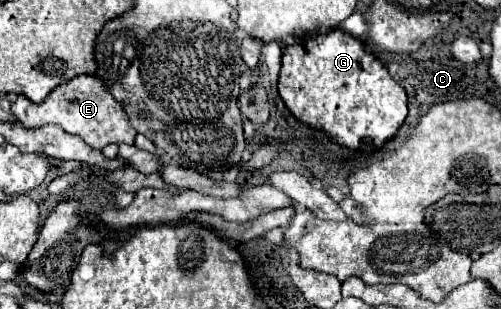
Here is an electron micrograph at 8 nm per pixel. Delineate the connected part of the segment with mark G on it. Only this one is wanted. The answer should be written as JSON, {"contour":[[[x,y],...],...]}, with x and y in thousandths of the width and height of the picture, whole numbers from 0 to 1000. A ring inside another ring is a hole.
{"contour":[[[679,91],[563,149],[555,298],[599,395],[655,427],[699,485],[758,479],[794,427],[814,369],[806,285],[723,129]]]}

